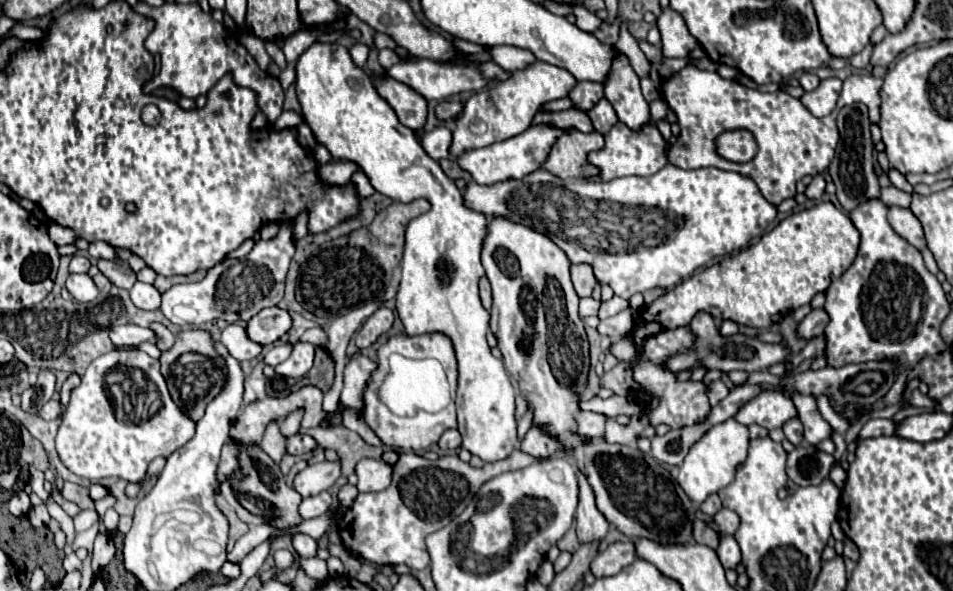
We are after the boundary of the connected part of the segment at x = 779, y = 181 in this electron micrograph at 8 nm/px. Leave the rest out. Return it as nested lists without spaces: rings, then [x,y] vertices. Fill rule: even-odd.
[[[687,65],[673,77],[663,83],[663,97],[671,111],[677,115],[677,123],[681,133],[675,145],[669,149],[667,157],[671,165],[681,169],[699,169],[699,167],[719,167],[725,171],[737,171],[741,175],[751,177],[763,197],[779,205],[785,199],[795,195],[795,183],[805,175],[819,175],[823,173],[839,143],[839,131],[835,125],[837,113],[841,107],[863,103],[869,107],[871,123],[879,123],[879,89],[883,85],[883,77],[875,75],[851,75],[843,81],[843,91],[839,95],[837,107],[827,117],[813,117],[799,99],[775,91],[775,93],[761,93],[755,89],[747,89],[737,81],[723,79],[719,73],[701,71],[693,65]],[[733,129],[747,129],[753,133],[757,143],[757,155],[749,163],[733,163],[717,155],[715,139],[723,131]]]

